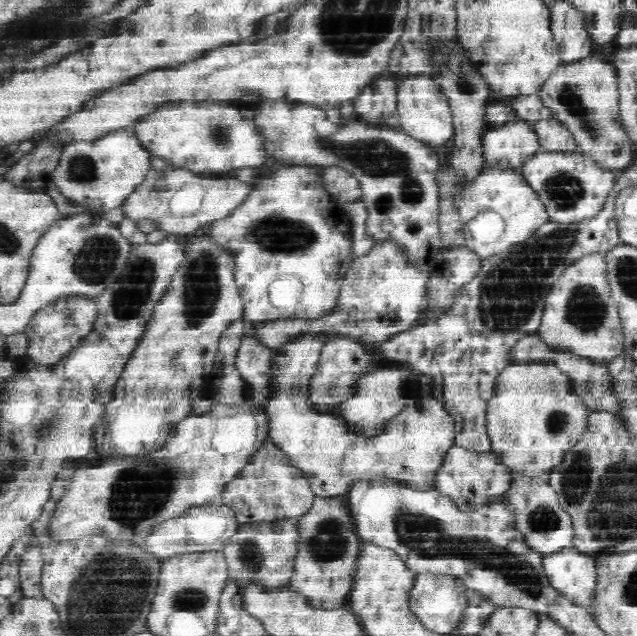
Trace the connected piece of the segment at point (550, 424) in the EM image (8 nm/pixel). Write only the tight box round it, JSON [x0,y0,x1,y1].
[487,361,589,478]

